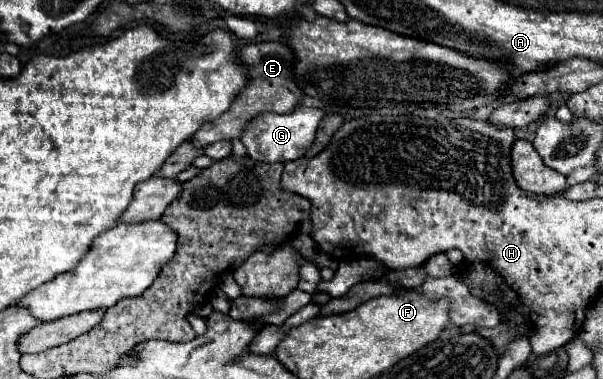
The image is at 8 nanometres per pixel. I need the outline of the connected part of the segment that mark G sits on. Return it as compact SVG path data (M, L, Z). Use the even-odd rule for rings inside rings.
M297 107L297 111L287 115L263 113L249 123L249 127L241 135L241 141L247 147L251 159L265 161L265 163L295 161L303 157L305 151L315 143L315 133L325 115L327 115L327 109L313 109L313 107Z

